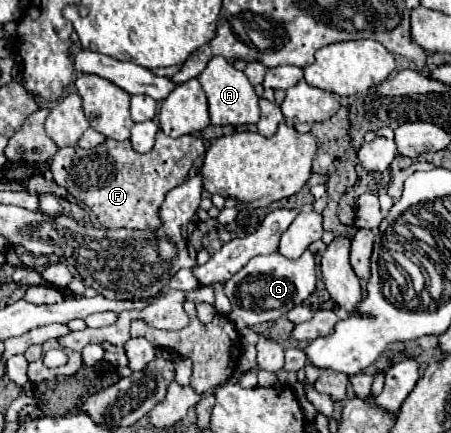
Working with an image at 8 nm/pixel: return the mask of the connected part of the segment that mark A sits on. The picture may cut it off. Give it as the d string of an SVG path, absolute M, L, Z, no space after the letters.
M214 57L206 69L198 75L198 81L208 97L210 107L210 121L212 125L248 125L260 121L260 107L258 107L258 95L254 93L254 87L246 79L246 75L238 69L234 69L232 63L228 63L224 57Z

